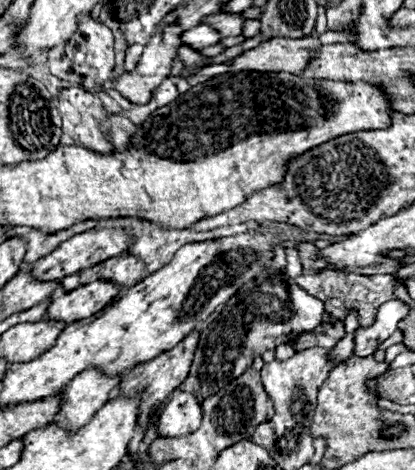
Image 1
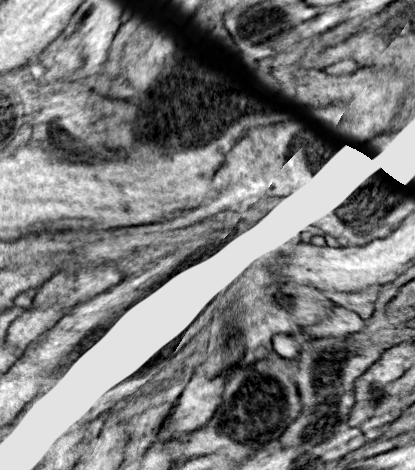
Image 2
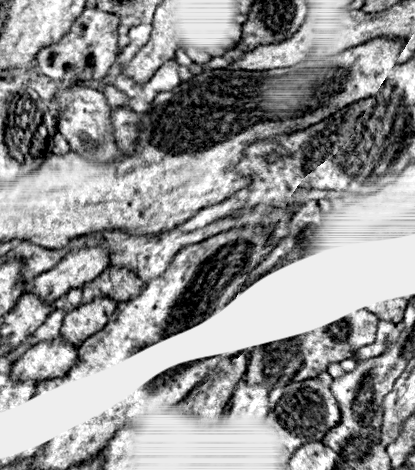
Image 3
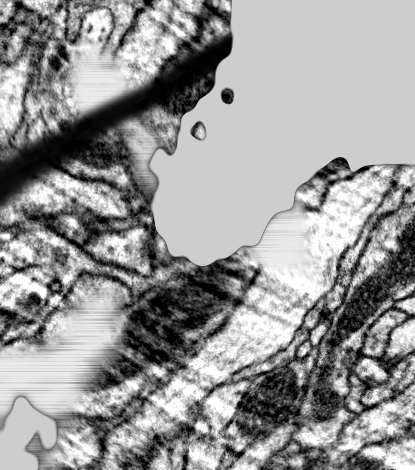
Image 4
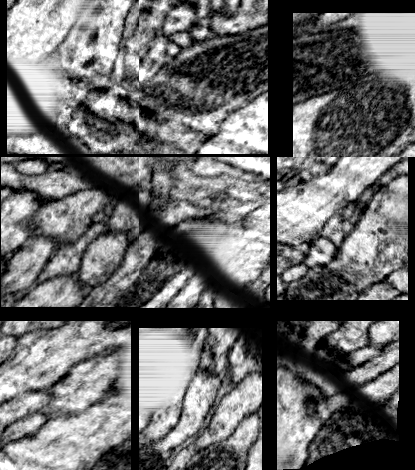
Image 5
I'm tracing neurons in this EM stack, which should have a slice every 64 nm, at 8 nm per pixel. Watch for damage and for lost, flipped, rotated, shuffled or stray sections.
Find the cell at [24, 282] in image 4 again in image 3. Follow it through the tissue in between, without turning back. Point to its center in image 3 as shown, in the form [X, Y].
[78, 267]

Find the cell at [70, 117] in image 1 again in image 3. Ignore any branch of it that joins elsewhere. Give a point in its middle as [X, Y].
[84, 117]

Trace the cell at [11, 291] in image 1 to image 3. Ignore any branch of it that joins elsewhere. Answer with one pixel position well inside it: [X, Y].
[15, 327]

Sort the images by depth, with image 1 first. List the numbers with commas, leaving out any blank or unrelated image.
1, 3, 2, 5, 4

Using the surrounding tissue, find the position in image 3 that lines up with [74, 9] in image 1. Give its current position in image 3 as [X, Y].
[63, 0]

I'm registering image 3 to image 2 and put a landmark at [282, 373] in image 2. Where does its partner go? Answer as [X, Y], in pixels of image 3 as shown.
[329, 389]

